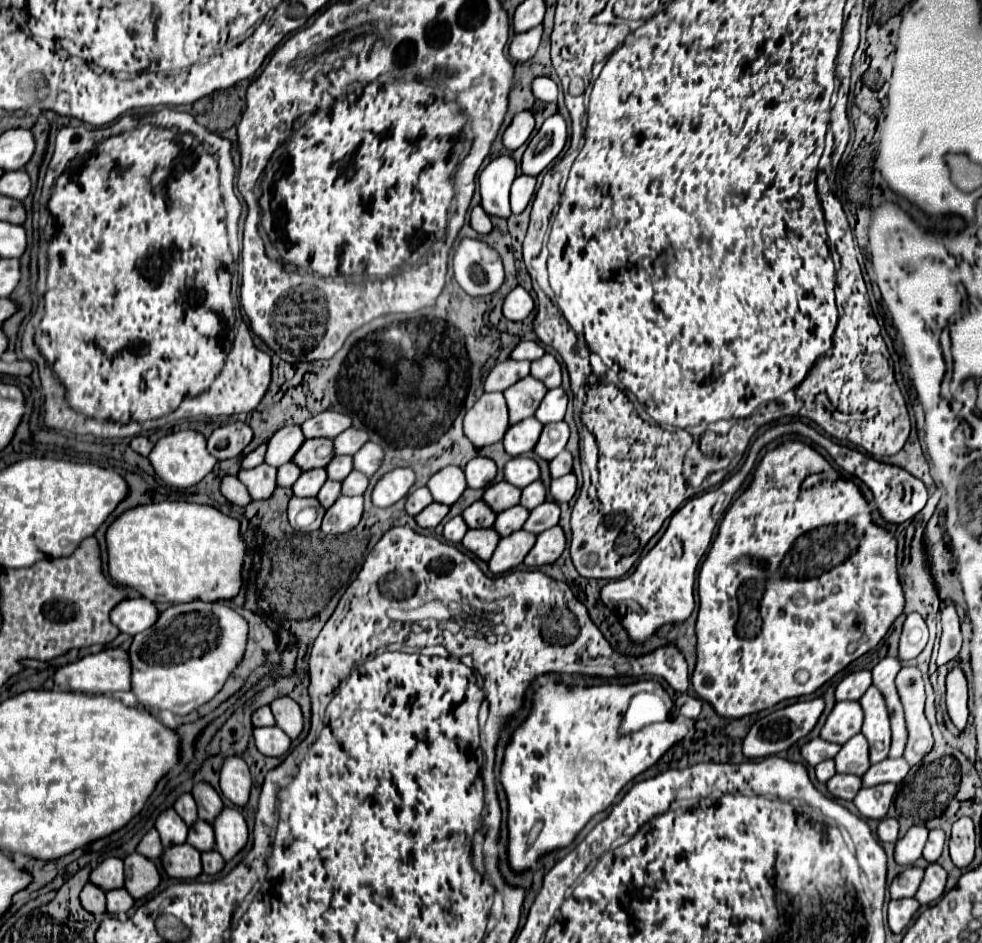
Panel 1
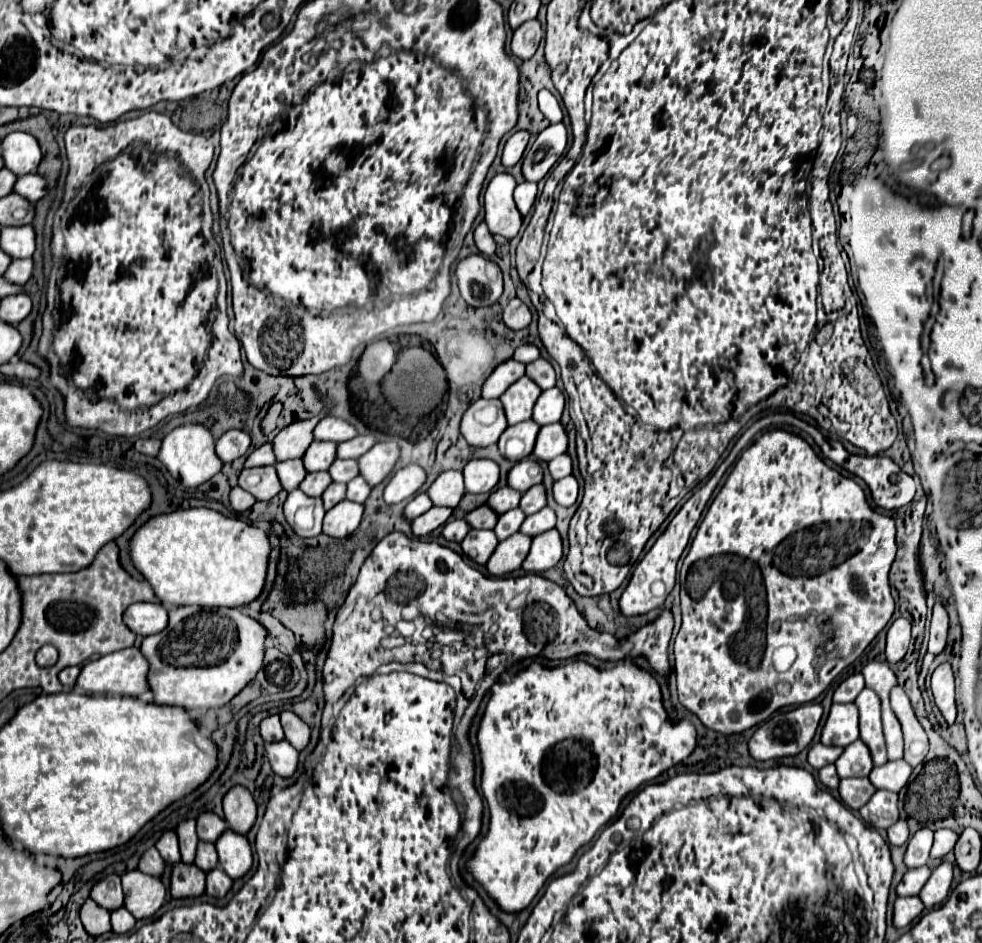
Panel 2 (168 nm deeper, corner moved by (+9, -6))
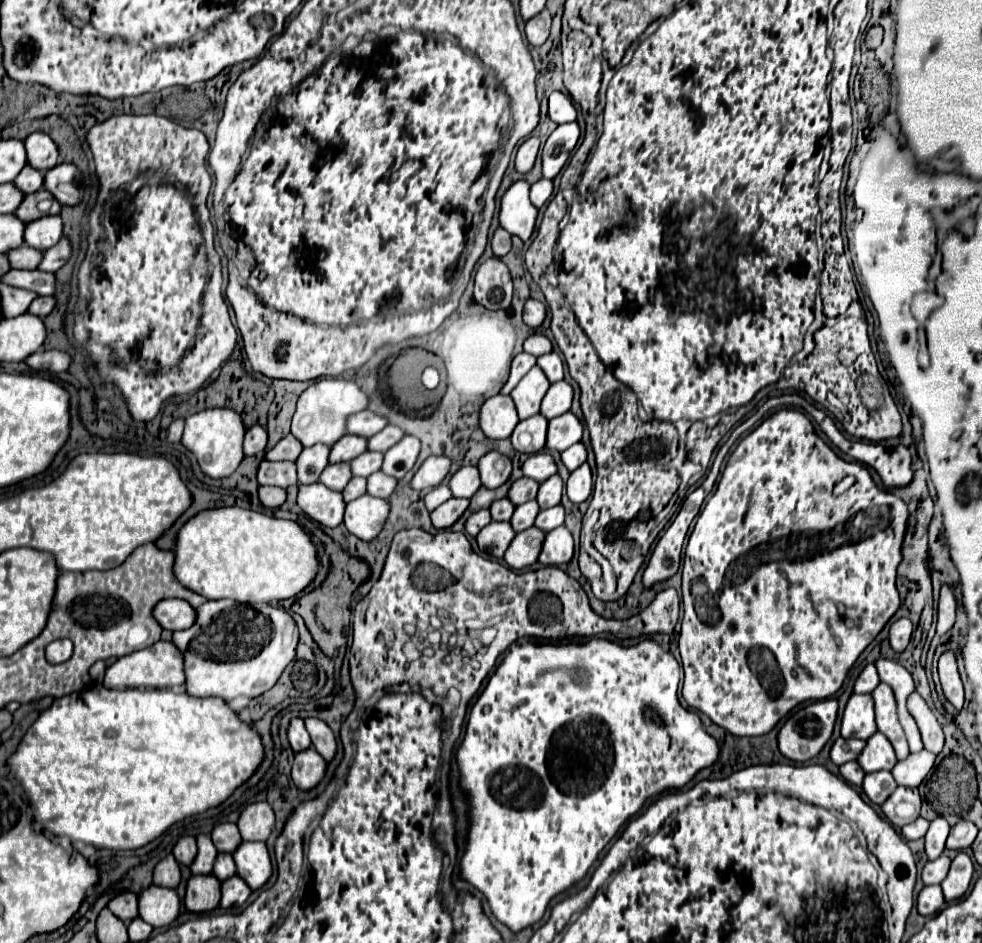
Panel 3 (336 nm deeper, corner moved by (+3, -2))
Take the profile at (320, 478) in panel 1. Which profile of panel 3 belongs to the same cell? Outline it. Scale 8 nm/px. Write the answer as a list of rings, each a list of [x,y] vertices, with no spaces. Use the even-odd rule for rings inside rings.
[[[349,462],[329,464],[329,468],[325,468],[325,472],[321,474],[321,482],[333,490],[343,490],[351,478],[353,478],[353,474],[351,474]]]

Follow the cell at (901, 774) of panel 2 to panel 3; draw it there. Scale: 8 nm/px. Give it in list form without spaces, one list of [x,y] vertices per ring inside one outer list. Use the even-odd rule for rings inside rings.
[[[921,750],[917,754],[909,754],[909,758],[897,762],[897,766],[891,772],[893,772],[897,784],[901,784],[901,786],[919,786],[927,778],[927,774],[933,770],[935,758],[937,758],[937,754],[933,754],[929,750]]]

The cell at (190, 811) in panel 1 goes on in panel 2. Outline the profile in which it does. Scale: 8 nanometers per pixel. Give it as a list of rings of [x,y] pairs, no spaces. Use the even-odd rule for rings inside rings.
[[[183,820],[175,828],[179,836],[179,848],[181,848],[181,860],[183,862],[193,862],[195,858],[195,848],[197,848],[197,834],[195,834],[195,820]]]

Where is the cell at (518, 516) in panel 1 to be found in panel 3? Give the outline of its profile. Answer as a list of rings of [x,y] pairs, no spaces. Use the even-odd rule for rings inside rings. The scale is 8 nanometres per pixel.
[[[535,500],[517,506],[515,512],[513,512],[513,518],[511,518],[513,530],[515,532],[523,532],[523,530],[531,528],[533,522],[535,522],[535,518],[537,518],[537,514],[539,514],[539,504]]]

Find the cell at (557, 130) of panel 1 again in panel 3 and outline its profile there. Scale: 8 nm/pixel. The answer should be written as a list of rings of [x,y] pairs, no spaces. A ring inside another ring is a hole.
[[[577,122],[561,124],[555,128],[555,132],[549,136],[545,148],[543,148],[543,176],[555,178],[571,158],[571,152],[579,140],[579,126]]]

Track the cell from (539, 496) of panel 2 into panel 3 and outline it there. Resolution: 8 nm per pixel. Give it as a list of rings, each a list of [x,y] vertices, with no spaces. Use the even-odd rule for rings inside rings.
[[[559,474],[545,480],[539,488],[539,494],[537,494],[539,508],[545,510],[545,508],[551,508],[551,506],[557,506],[561,502],[561,492],[563,492],[563,480],[561,480]]]

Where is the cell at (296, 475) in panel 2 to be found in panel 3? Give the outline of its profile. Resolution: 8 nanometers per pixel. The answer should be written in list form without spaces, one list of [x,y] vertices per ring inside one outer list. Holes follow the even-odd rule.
[[[315,444],[301,452],[301,460],[297,460],[297,474],[301,484],[315,484],[321,472],[329,466],[331,446]]]

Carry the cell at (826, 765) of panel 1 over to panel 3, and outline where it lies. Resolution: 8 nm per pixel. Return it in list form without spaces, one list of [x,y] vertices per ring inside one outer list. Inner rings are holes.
[[[847,762],[847,764],[843,764],[839,770],[841,770],[841,776],[843,776],[849,784],[853,784],[853,786],[861,786],[861,784],[863,784],[865,770],[863,770],[857,762]]]

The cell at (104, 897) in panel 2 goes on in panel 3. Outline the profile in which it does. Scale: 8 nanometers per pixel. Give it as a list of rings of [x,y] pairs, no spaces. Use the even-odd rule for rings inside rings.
[[[123,892],[119,896],[115,896],[109,902],[109,910],[123,920],[125,924],[129,924],[131,920],[135,920],[139,916],[139,906],[137,906],[137,896],[133,892]]]

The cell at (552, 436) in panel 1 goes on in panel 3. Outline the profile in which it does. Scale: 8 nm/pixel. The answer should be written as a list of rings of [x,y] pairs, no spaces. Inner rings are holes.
[[[565,412],[557,418],[549,420],[549,434],[547,434],[547,448],[563,452],[571,444],[579,442],[583,436],[583,424],[573,412]]]

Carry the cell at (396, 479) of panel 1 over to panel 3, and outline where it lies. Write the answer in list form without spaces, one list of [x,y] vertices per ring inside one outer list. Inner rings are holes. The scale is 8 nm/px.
[[[429,456],[421,464],[417,474],[413,476],[411,486],[417,488],[417,490],[435,488],[435,486],[439,486],[447,478],[449,470],[451,470],[451,458],[447,458],[447,456]]]

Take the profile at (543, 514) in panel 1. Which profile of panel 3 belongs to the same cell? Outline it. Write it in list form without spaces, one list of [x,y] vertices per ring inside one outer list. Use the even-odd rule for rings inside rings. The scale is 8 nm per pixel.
[[[559,504],[559,506],[553,506],[549,510],[541,510],[539,516],[537,516],[537,520],[535,520],[535,526],[541,528],[543,532],[551,532],[553,528],[563,526],[563,522],[565,522],[565,510]]]

